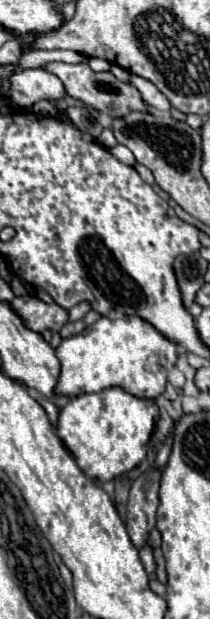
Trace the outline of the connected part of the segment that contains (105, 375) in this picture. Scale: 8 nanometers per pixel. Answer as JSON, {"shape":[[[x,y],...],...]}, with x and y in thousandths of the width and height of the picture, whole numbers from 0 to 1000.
{"shape":[[[490,511],[386,540],[310,546],[262,569],[290,585],[290,607],[262,633],[310,640],[576,624],[614,637],[729,646],[786,633],[795,604],[833,595],[852,578],[852,559],[662,511],[595,511],[567,517]]]}

